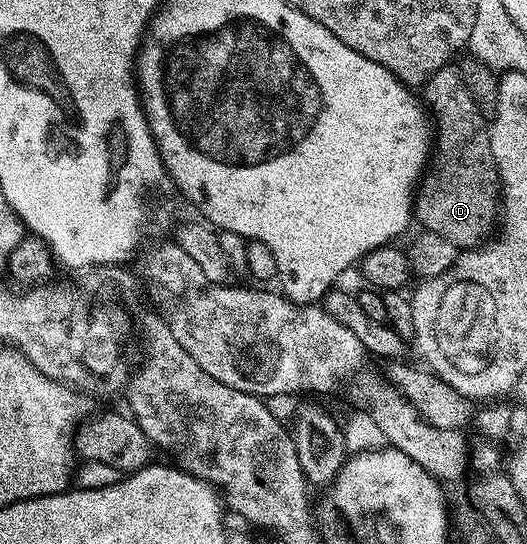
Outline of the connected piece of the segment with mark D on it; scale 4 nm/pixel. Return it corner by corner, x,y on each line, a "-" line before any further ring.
456,66
435,72
423,84
424,91
423,102
439,124
439,138
431,166
420,180
413,214
424,230
451,241
458,249
473,249
488,240
499,223
501,182
495,169
495,157
491,157
489,123
477,108
478,100
469,87
463,85
463,77

